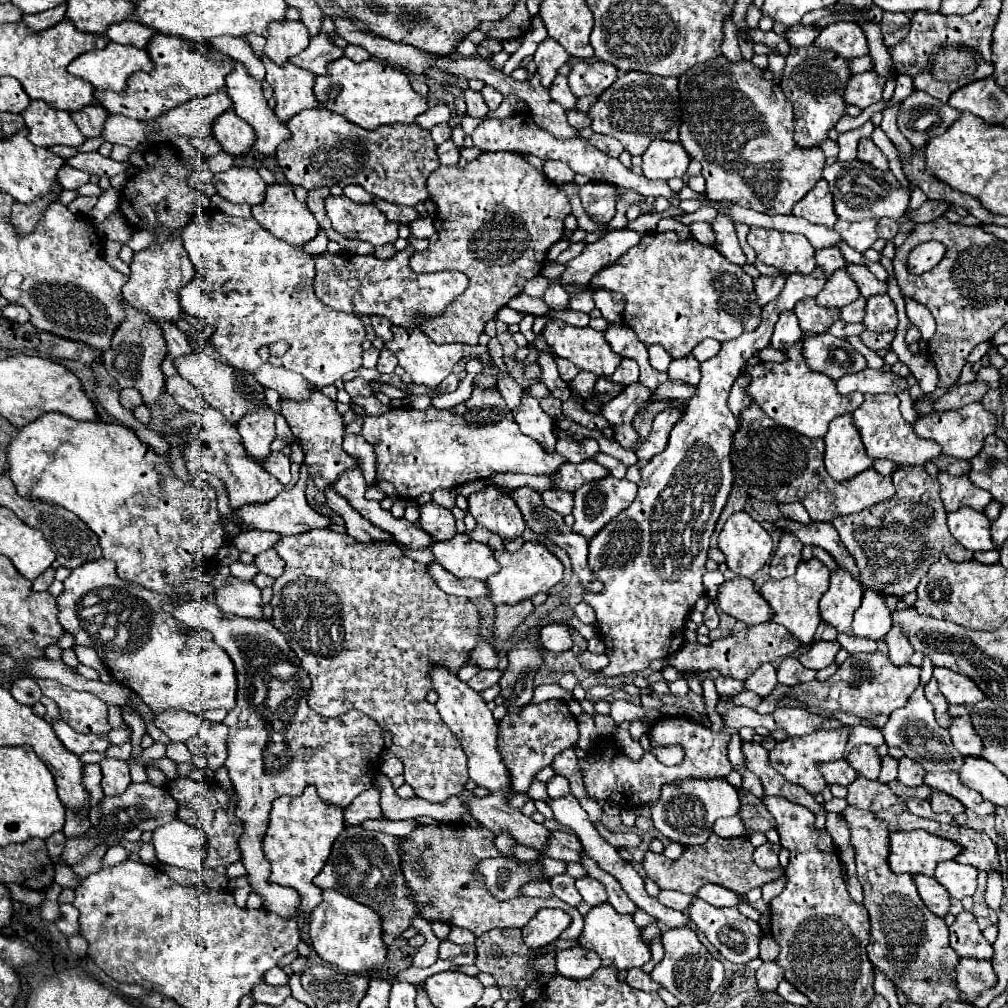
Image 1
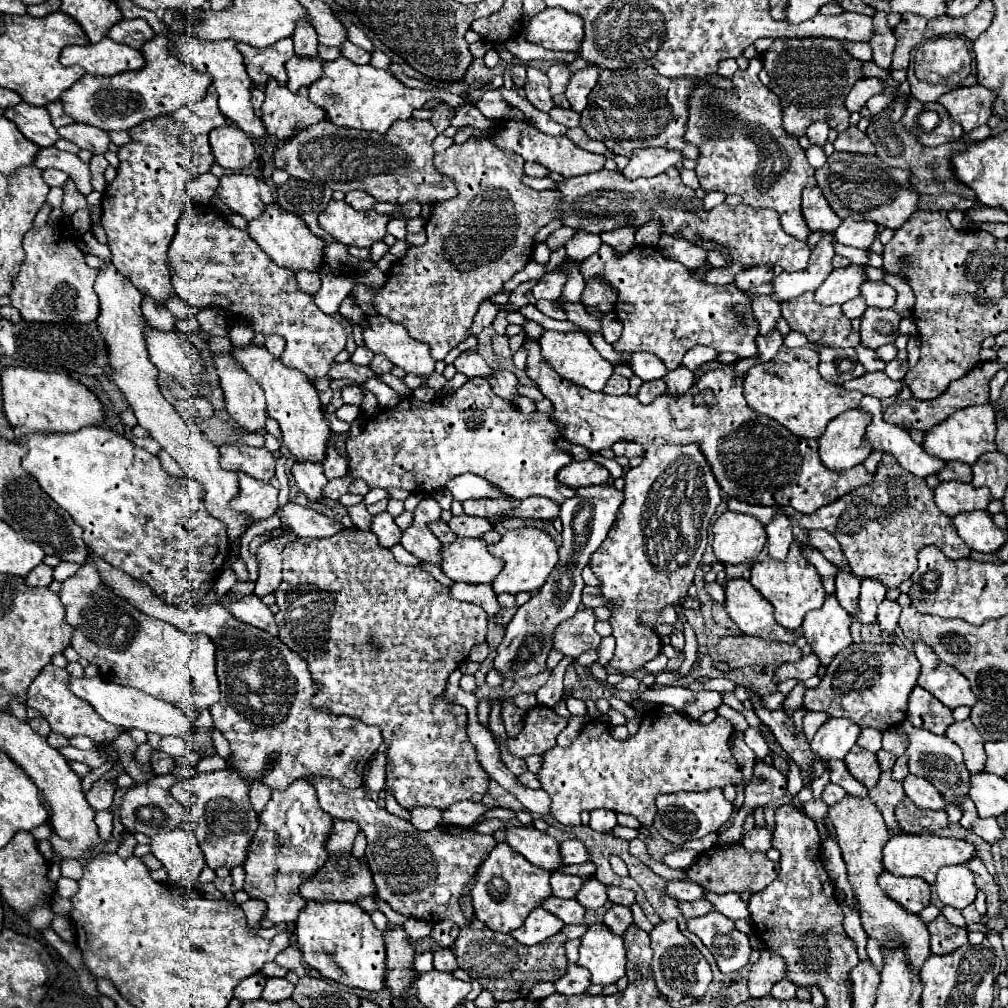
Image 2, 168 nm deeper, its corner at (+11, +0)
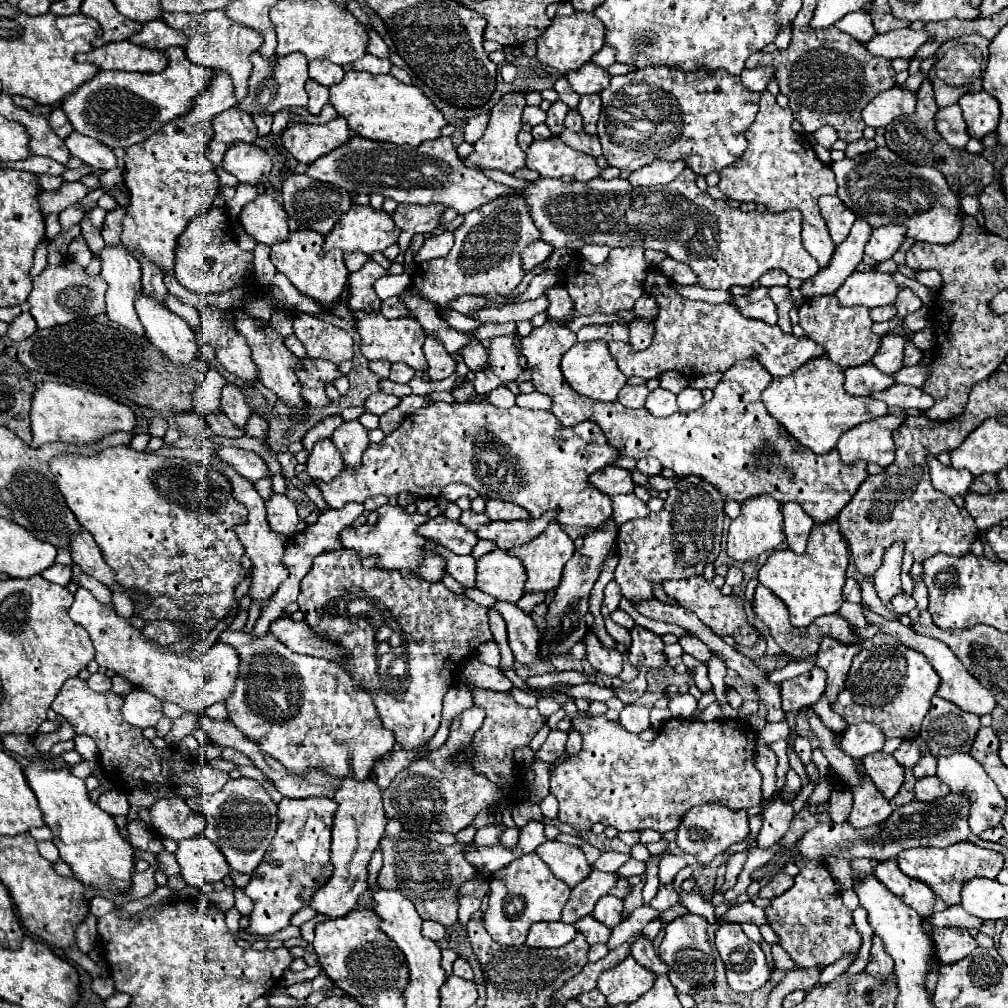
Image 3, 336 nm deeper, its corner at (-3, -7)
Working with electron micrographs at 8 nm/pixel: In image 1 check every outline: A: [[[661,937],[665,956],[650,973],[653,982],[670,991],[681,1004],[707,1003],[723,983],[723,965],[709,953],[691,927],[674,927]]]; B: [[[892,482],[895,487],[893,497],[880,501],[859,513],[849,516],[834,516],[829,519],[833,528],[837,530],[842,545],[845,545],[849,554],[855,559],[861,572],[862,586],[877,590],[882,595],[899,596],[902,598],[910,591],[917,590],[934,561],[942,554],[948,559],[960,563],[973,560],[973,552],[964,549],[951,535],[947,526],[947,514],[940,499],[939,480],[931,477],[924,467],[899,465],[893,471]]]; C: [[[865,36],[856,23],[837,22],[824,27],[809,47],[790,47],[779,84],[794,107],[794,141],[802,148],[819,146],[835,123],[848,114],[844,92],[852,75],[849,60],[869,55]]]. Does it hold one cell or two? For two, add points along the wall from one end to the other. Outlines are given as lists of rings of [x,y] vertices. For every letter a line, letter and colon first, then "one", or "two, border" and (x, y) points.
A: one
B: one
C: two, border (813, 44), (834, 51), (848, 60)

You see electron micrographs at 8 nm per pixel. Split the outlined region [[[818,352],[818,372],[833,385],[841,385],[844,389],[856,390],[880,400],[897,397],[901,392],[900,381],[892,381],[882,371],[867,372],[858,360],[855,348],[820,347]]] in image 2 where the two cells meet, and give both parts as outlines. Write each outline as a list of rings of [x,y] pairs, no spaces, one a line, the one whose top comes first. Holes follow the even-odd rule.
[[[820,347],[818,352],[818,372],[825,381],[833,385],[843,385],[845,381],[854,380],[867,372],[858,360],[855,348]]]
[[[882,371],[866,372],[860,377],[855,377],[854,380],[845,381],[845,384],[841,386],[847,390],[856,390],[863,395],[877,397],[880,400],[897,397],[902,389],[900,381],[892,381]]]

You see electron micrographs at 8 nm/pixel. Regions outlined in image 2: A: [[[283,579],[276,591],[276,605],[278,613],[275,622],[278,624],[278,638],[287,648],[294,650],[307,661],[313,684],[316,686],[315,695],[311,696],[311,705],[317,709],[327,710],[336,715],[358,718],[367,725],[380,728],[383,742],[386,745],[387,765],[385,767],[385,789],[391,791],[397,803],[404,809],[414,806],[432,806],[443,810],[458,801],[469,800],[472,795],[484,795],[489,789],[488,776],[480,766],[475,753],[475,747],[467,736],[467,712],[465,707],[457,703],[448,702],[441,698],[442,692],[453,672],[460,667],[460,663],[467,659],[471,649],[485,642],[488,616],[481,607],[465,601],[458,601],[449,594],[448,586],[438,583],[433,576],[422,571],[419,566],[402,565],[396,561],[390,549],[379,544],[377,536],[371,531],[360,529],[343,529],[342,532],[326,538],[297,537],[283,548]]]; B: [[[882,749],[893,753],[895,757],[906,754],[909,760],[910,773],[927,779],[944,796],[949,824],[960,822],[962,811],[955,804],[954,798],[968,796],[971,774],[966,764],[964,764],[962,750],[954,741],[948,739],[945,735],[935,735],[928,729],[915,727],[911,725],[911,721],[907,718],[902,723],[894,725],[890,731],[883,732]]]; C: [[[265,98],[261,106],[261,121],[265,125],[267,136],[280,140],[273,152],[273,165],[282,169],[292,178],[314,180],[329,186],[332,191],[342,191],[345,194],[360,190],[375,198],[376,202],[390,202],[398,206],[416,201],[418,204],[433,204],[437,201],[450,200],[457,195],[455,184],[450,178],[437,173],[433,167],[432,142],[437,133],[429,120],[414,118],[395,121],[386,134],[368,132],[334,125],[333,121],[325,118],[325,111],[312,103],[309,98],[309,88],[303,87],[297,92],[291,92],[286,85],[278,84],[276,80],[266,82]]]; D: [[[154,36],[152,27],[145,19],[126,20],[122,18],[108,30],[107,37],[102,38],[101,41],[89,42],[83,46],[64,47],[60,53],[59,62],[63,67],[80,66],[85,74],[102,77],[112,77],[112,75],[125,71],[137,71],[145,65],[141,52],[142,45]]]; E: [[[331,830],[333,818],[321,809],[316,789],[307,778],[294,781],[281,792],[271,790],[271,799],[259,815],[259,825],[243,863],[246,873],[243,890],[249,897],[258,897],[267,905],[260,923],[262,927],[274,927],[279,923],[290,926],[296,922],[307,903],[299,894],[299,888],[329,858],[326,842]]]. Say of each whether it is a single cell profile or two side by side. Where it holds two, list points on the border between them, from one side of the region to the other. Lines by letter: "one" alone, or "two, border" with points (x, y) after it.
A: one
B: two, border (890, 731), (896, 731), (904, 738), (906, 742), (904, 747), (905, 753)
C: two, border (324, 118), (313, 124), (298, 125), (291, 135), (281, 142)
D: two, border (107, 35), (117, 42), (122, 42), (140, 50)
E: one

